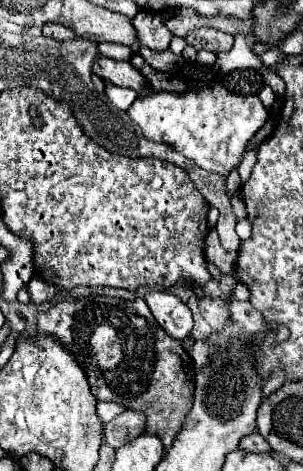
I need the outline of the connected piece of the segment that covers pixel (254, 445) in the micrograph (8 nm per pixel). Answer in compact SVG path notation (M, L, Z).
M257 431L251 433L251 435L247 435L247 437L243 437L241 443L239 443L239 447L241 447L243 451L247 451L247 453L267 453L267 455L273 455L271 445L269 445L267 439L261 437Z

